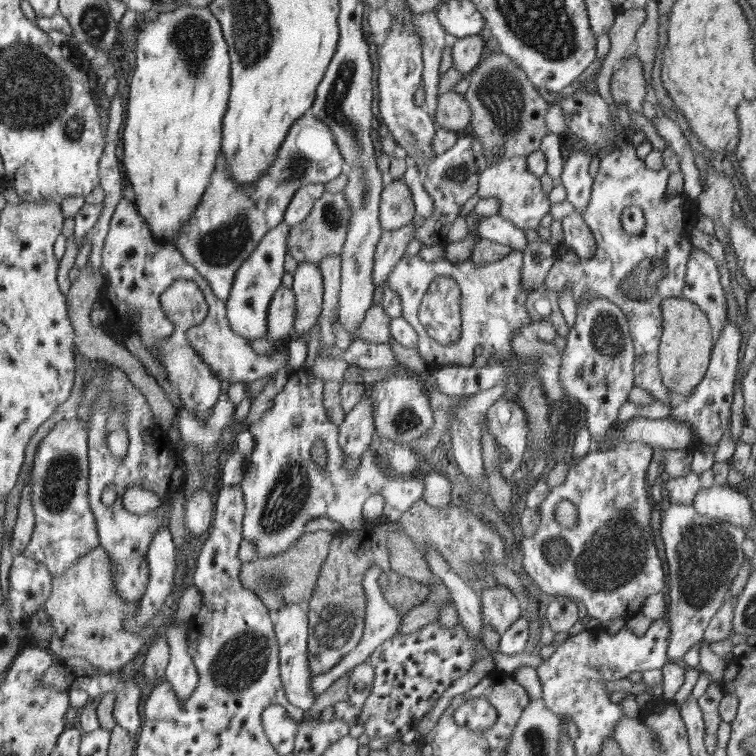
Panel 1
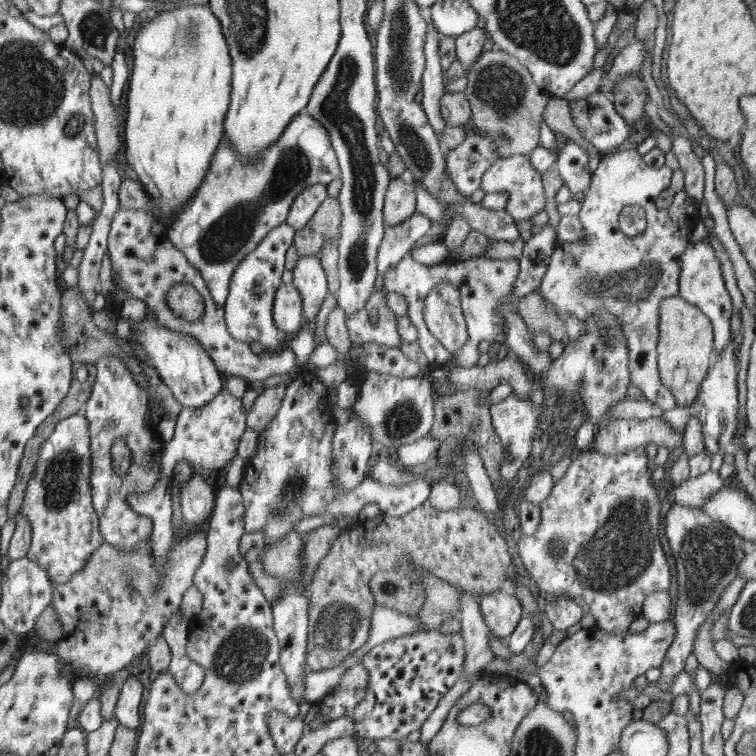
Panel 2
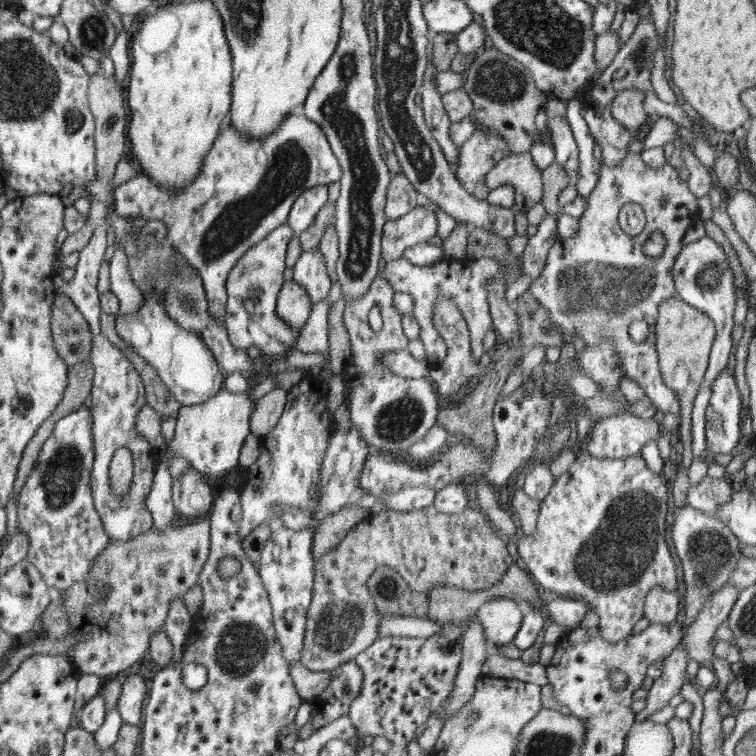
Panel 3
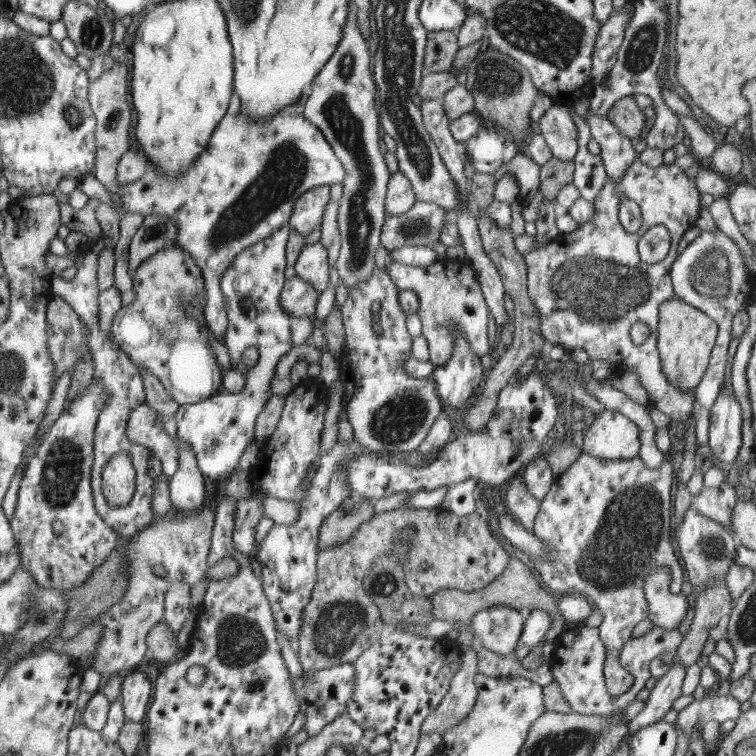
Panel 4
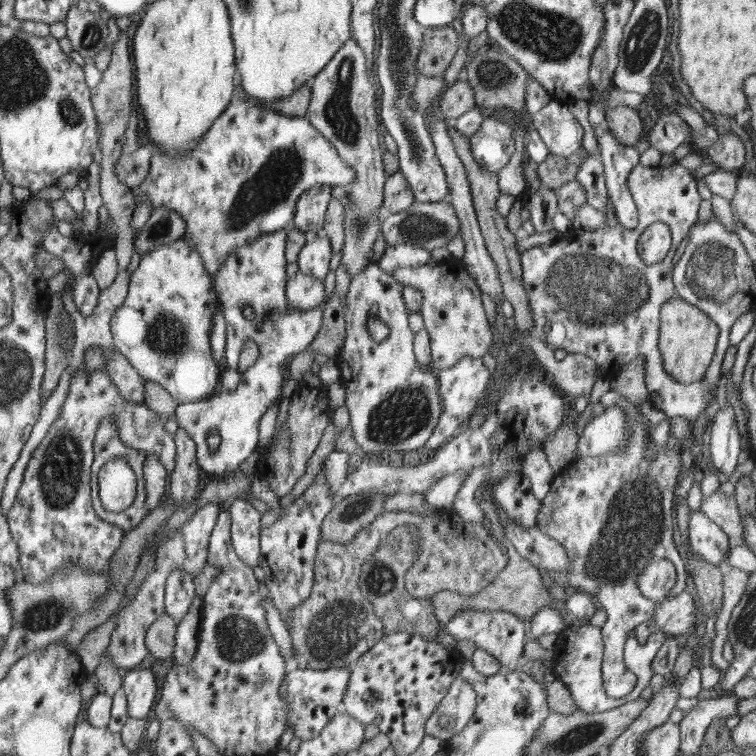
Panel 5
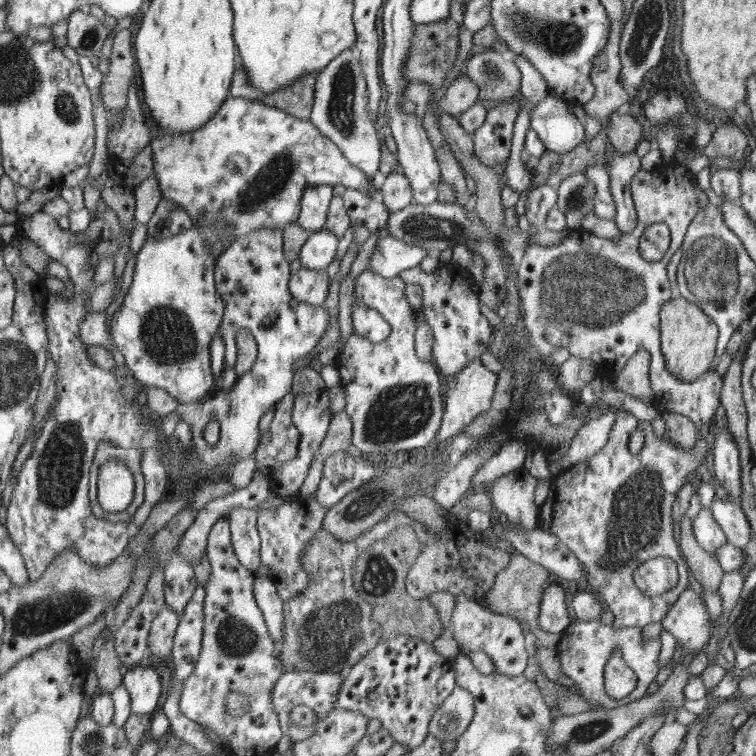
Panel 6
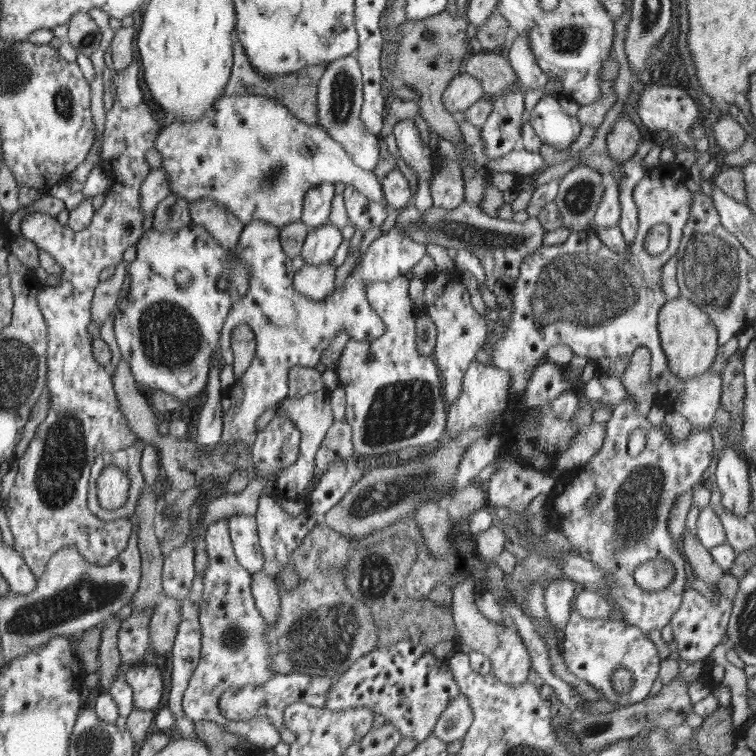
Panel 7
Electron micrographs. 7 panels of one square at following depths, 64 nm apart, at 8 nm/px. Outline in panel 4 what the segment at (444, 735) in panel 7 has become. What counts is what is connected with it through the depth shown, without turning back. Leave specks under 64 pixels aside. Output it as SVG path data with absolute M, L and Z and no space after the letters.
M477 641L473 648L462 651L462 666L454 677L451 690L439 707L430 714L420 729L421 734L439 733L444 737L446 731L456 727L468 717L468 713L474 709L477 698L477 688L474 678L477 670Z

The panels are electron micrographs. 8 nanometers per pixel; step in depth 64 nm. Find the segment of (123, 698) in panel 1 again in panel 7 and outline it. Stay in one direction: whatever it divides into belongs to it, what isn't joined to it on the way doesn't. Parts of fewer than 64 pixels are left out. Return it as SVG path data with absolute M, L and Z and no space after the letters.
M137 663L126 672L126 683L132 688L133 706L144 712L156 710L164 694L162 674L156 665Z

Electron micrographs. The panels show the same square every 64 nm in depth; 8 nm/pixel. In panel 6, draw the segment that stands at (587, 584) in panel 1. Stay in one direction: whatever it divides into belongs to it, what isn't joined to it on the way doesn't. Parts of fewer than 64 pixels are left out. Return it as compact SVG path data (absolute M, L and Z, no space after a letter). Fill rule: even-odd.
M615 409L615 426L611 432L610 442L602 450L584 462L570 465L560 472L553 480L548 497L539 508L540 528L555 534L578 557L585 566L587 581L592 589L598 591L602 602L609 606L608 610L614 614L613 625L620 627L639 627L643 629L653 622L661 623L678 596L688 584L688 567L680 556L678 544L672 536L672 516L670 504L678 495L678 491L686 485L690 476L698 470L698 466L705 462L708 444L706 435L697 436L693 447L685 449L666 436L655 435L651 421L647 418L641 421L637 416L624 409ZM636 428L645 434L642 451L632 455L628 449L630 435ZM655 557L670 557L677 564L679 579L676 586L662 595L649 597L636 584L634 572L647 560ZM616 650L606 666L606 690L610 697L622 699L628 697L637 686L637 677L624 662L623 653Z

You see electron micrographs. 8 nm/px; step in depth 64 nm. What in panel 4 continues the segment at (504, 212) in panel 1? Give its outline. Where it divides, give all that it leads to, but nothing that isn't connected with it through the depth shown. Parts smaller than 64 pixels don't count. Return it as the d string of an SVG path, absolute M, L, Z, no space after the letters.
M519 152L508 164L503 164L492 175L498 180L503 174L513 174L520 185L517 200L528 209L540 197L540 171L541 165L536 164L536 161L525 152Z

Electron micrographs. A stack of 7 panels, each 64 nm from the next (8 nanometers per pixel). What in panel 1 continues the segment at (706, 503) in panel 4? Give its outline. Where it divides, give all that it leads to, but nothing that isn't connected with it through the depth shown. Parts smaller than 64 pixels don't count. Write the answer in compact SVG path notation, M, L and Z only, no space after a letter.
M712 469L705 470L700 474L690 472L684 476L669 477L666 479L666 490L670 503L692 505L694 495L702 489L710 489L718 483L714 481Z

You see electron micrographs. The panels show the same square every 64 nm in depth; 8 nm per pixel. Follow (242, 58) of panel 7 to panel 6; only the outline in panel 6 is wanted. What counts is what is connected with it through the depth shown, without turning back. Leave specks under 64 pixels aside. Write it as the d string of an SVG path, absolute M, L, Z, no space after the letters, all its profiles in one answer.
M237 56L236 61L235 80L231 84L232 97L260 101L264 104L275 106L296 118L310 120L314 102L312 88L297 88L292 84L273 93L260 92L249 81L244 65L240 65L240 57Z

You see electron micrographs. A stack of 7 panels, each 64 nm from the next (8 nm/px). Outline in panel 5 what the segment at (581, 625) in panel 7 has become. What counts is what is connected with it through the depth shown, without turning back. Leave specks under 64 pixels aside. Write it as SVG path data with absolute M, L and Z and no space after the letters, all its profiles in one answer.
M588 623L584 626L573 627L569 625L559 634L555 644L555 657L552 659L554 664L553 674L560 680L568 690L570 690L572 701L577 705L578 711L584 713L596 713L612 711L614 708L631 703L640 696L640 692L646 688L650 678L652 678L652 663L655 656L662 650L668 637L674 637L666 632L657 630L648 640L640 642L635 635L635 629L627 632L627 640L623 648L623 659L625 665L637 677L637 684L632 693L620 699L608 697L606 683L604 681L602 666L606 653L606 641L603 639L603 628Z

